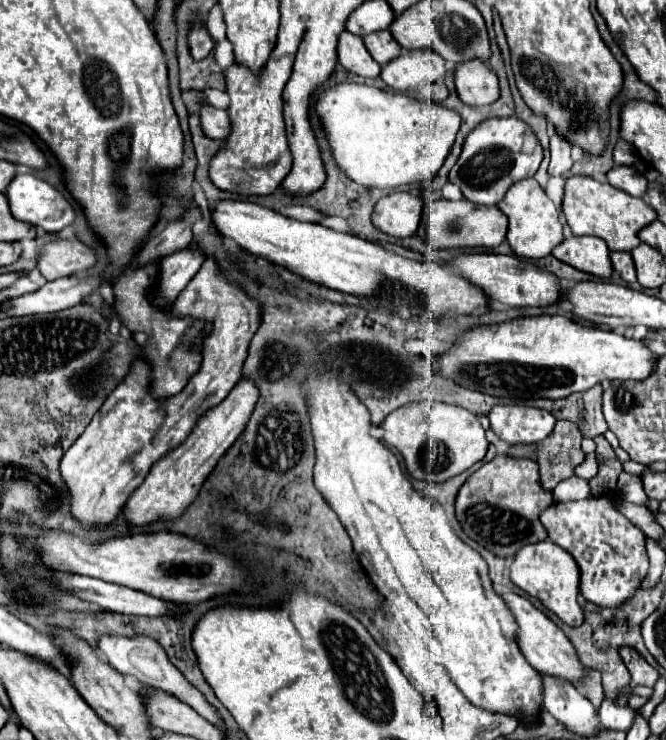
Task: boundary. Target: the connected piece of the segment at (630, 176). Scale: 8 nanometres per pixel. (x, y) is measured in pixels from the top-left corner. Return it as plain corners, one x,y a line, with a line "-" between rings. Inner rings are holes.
614,166
606,174
606,178
612,186
616,186
618,190
624,190
632,196
642,198
644,192
646,192
646,178
642,174
638,174
634,170
634,166

